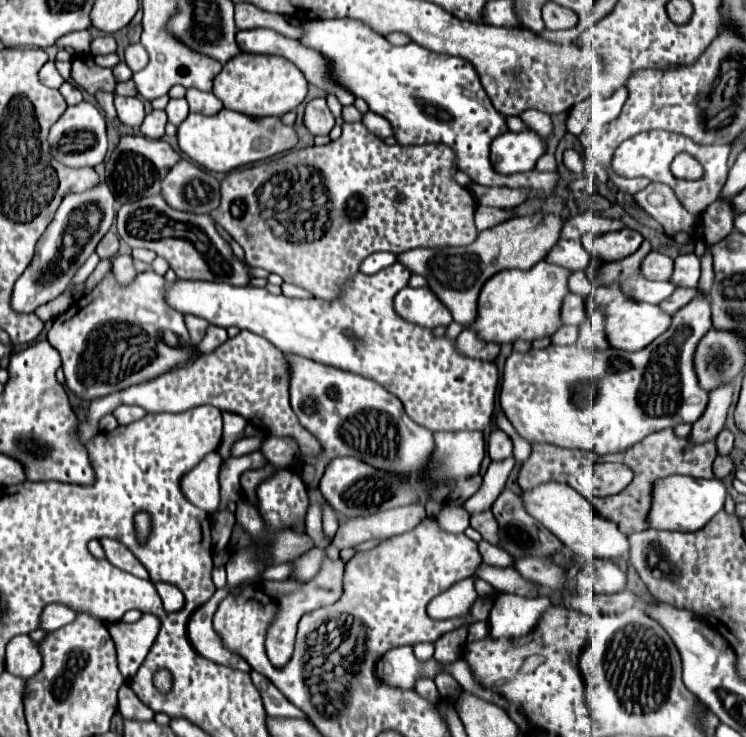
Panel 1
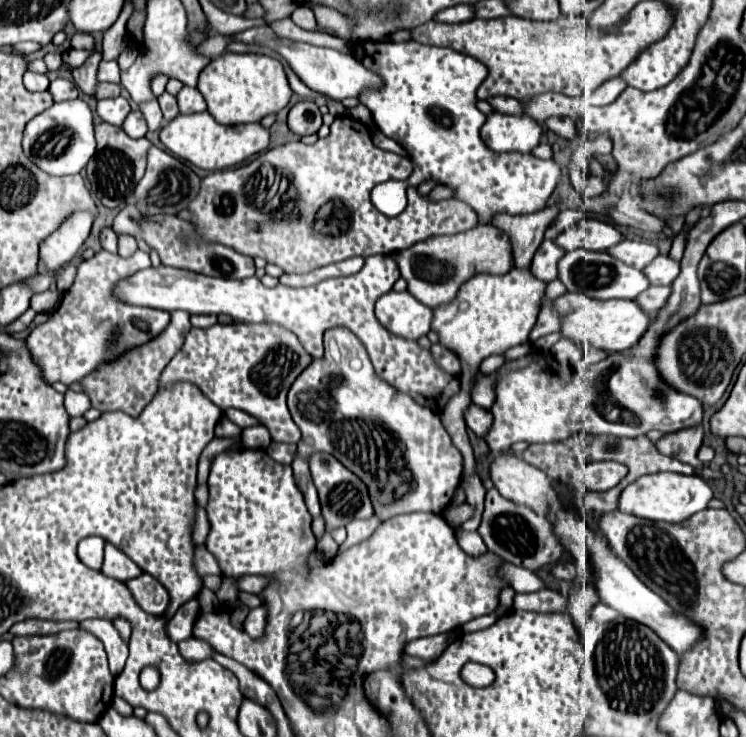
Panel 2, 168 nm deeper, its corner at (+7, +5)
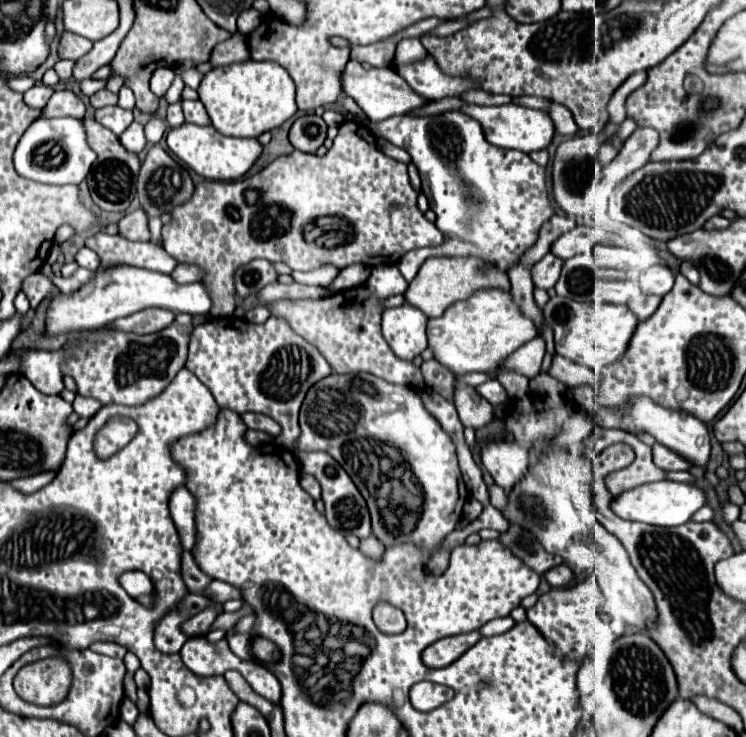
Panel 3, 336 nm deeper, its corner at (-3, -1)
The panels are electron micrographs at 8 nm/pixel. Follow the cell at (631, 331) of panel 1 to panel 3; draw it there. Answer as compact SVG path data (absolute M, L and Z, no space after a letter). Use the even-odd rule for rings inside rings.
M552 296L544 306L544 320L554 332L554 344L556 354L588 366L592 370L598 370L614 360L618 360L634 334L634 328L638 324L636 316L620 304L586 304L586 302L574 302L570 298Z

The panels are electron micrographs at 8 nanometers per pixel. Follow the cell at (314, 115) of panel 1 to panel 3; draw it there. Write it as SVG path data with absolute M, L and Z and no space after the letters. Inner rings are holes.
M316 114L300 116L292 124L288 140L296 150L314 154L326 140L326 122Z

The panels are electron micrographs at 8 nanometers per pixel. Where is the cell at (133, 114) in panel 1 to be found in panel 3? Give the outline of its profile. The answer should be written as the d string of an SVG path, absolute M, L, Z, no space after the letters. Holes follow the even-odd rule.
M120 106L98 108L94 112L94 118L96 118L96 122L100 122L108 130L112 130L116 136L120 136L132 124L132 112L130 110L122 110Z

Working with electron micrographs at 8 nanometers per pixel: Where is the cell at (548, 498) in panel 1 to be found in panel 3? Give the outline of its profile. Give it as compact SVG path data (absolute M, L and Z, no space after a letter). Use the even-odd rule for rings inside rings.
M492 440L480 450L482 466L492 474L494 482L506 492L524 476L530 466L528 448L514 440Z

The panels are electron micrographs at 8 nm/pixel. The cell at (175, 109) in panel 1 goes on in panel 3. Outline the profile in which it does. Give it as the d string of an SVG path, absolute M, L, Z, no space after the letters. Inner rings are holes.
M176 102L176 104L170 104L170 106L168 106L166 122L168 122L168 126L170 126L170 128L176 128L176 126L184 124L184 114L182 114L182 106L180 106L180 102Z

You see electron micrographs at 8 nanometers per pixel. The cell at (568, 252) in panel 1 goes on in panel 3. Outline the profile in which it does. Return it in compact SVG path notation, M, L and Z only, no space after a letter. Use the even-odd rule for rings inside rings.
M546 254L540 262L536 262L532 266L532 282L534 282L534 286L542 288L542 290L554 288L554 284L560 278L560 268L562 268L562 260L556 258L554 254Z

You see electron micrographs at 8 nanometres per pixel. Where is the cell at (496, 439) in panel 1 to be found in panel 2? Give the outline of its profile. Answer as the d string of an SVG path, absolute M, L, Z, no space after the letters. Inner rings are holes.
M470 404L470 408L466 410L466 424L468 428L478 436L478 438L486 438L486 432L490 432L490 426L492 426L492 412L490 410L484 410L476 404Z

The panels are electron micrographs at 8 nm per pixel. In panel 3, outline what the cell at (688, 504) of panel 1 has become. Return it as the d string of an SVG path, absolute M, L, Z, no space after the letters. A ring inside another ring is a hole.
M662 480L662 482L652 482L652 484L646 484L646 486L636 486L634 490L626 490L626 494L620 494L618 498L614 498L610 502L610 508L616 516L620 516L624 520L634 520L634 522L670 528L670 526L686 524L690 520L690 516L698 508L704 506L704 502L706 502L706 496L696 486Z

